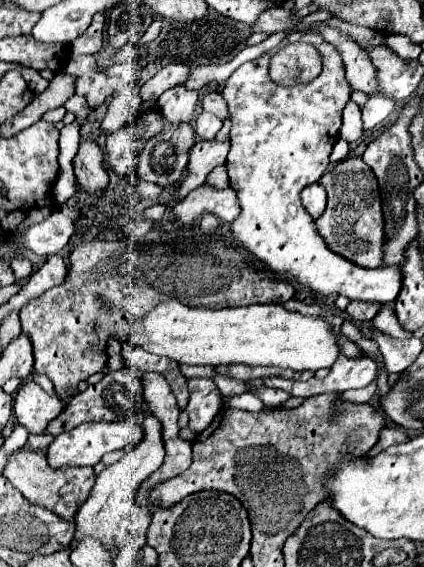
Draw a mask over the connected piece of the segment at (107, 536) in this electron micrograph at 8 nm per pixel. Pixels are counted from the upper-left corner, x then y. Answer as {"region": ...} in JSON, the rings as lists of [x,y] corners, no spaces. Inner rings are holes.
{"region":[[[147,415],[147,419],[143,421],[143,441],[133,447],[119,463],[107,467],[105,471],[101,471],[97,475],[97,483],[93,487],[93,493],[89,495],[89,499],[85,501],[85,505],[81,505],[75,523],[77,523],[77,531],[75,531],[75,539],[83,539],[87,535],[93,535],[97,539],[101,539],[105,545],[115,547],[113,539],[115,539],[115,531],[117,531],[117,523],[119,519],[129,513],[129,509],[133,507],[133,495],[137,491],[137,487],[143,483],[143,479],[147,479],[153,471],[157,471],[163,463],[163,441],[161,441],[161,425],[157,419],[153,419],[151,415]]]}

